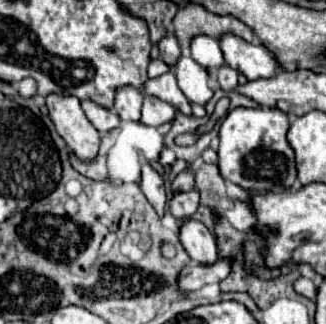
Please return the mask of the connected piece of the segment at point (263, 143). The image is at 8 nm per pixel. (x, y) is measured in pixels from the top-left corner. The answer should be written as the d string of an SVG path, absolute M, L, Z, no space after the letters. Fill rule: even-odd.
M239 107L231 109L219 129L219 173L251 193L279 193L293 187L297 179L295 155L285 135L289 119L279 109Z

